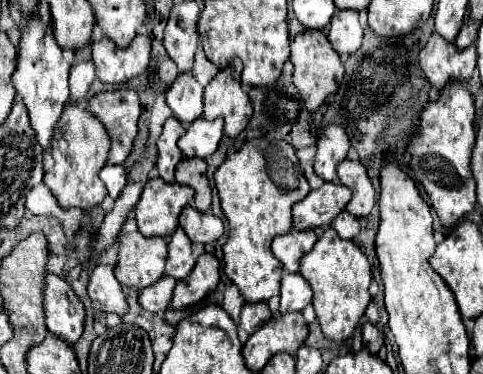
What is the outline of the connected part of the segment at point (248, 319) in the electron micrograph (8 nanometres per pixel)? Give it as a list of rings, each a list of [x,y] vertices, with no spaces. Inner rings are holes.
[[[254,138],[228,156],[214,172],[214,184],[230,228],[228,240],[222,246],[224,274],[238,286],[244,300],[252,302],[244,304],[240,314],[240,328],[252,334],[270,320],[272,314],[266,302],[280,292],[282,264],[270,252],[270,242],[292,228],[292,206],[310,192],[310,186],[294,150],[276,146],[266,138]]]

